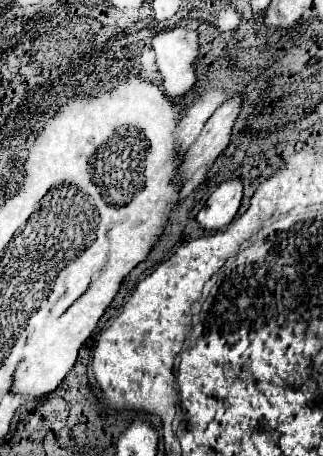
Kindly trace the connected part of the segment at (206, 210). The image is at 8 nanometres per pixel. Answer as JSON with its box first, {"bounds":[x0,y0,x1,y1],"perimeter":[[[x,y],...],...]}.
{"bounds":[197,179,243,231],"perimeter":[[[237,179],[221,183],[211,197],[207,199],[205,207],[197,213],[197,223],[201,229],[215,231],[229,225],[241,205],[243,199],[243,185]]]}

